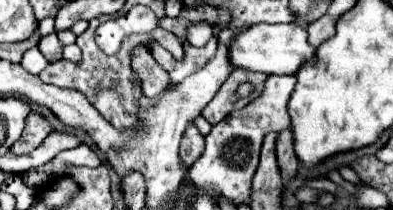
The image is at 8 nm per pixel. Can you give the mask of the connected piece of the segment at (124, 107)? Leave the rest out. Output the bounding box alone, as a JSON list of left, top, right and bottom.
[40,17,184,129]

